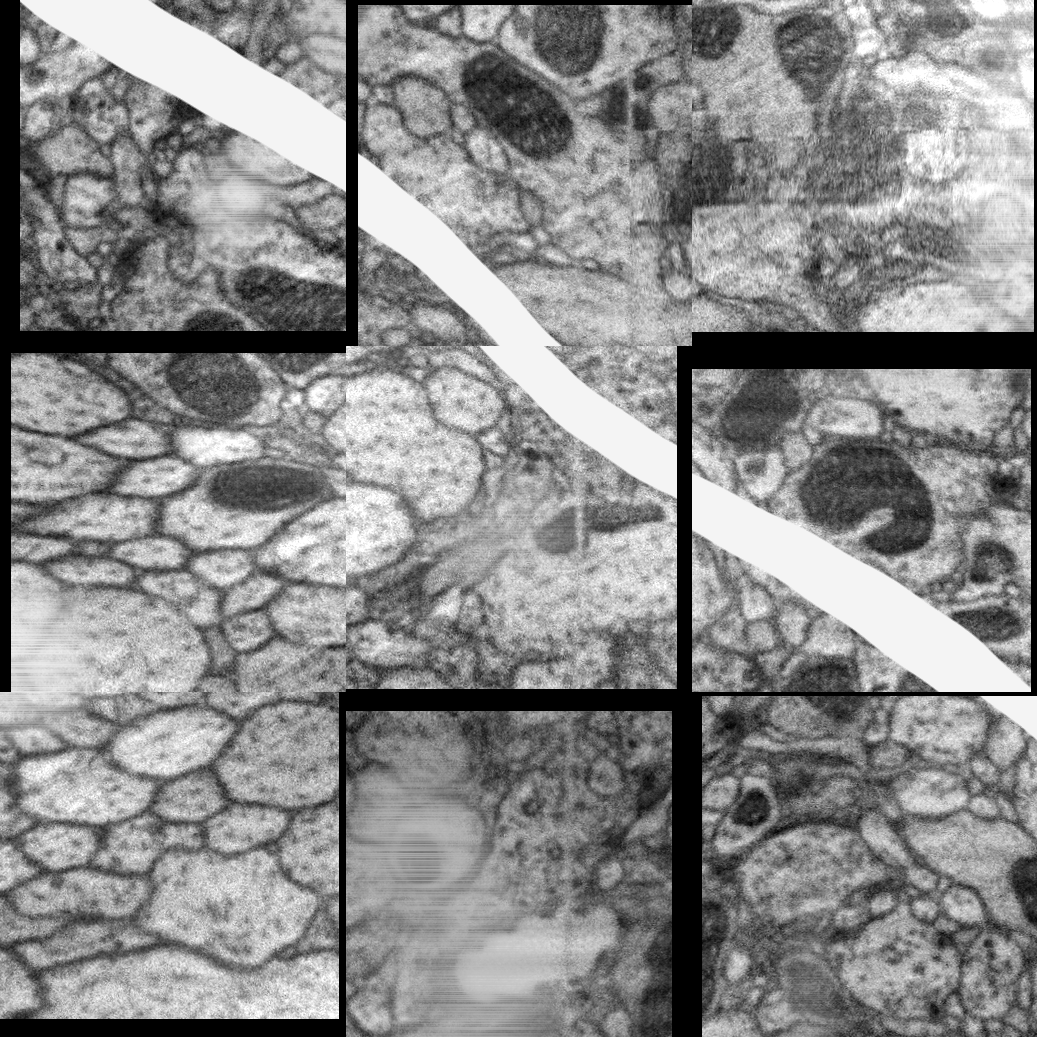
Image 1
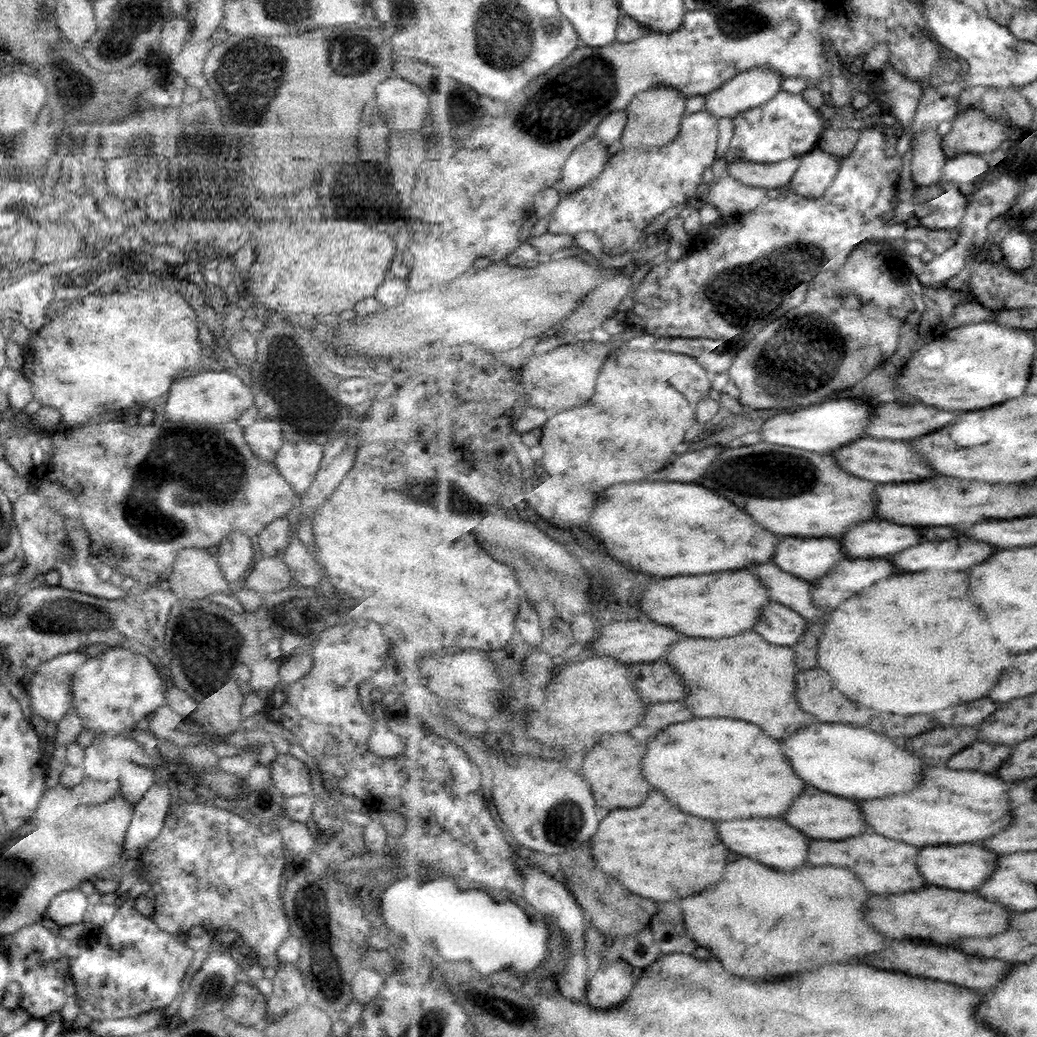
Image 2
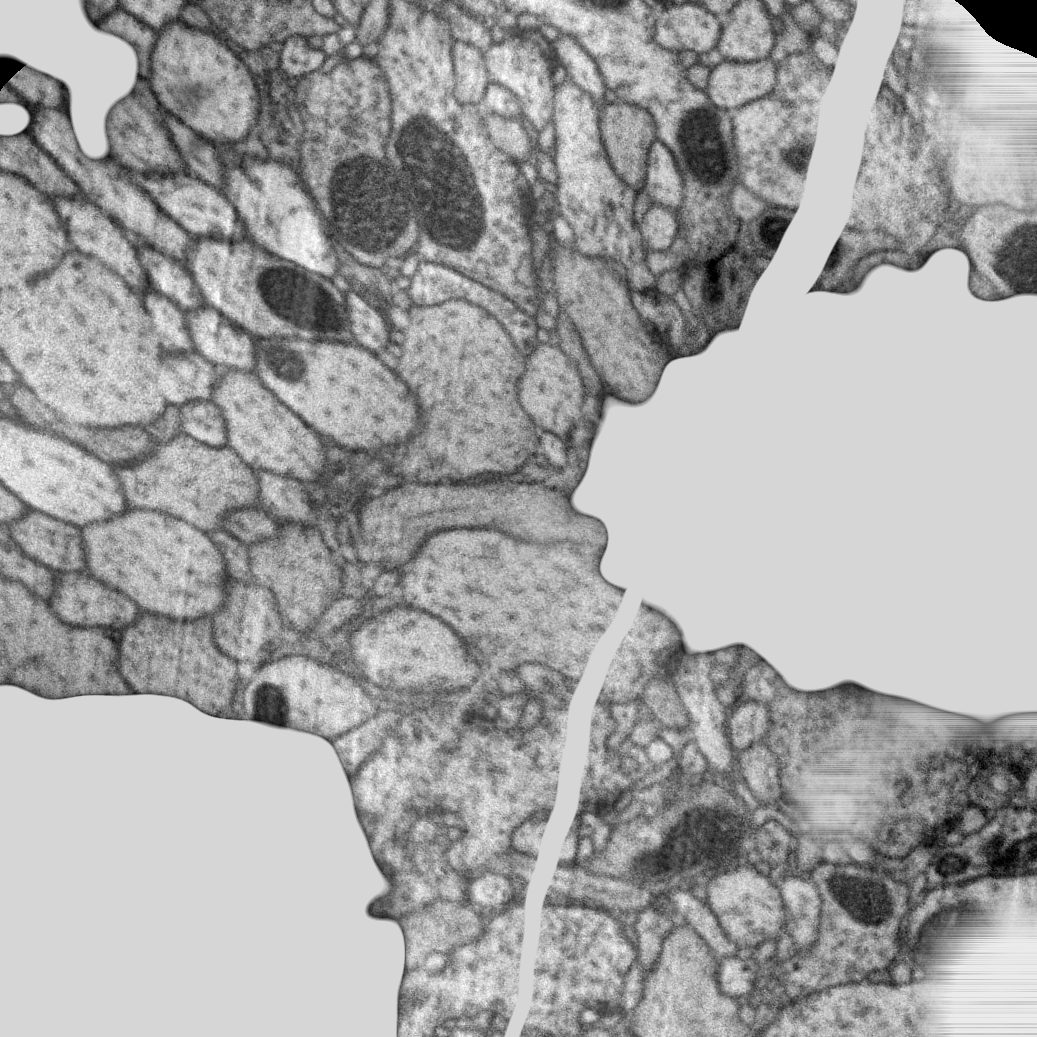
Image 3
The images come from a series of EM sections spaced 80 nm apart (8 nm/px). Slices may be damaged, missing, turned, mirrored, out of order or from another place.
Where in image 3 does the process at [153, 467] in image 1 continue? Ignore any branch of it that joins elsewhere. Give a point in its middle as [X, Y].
[196, 208]

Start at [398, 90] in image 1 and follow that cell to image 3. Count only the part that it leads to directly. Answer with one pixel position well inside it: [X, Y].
[627, 133]

